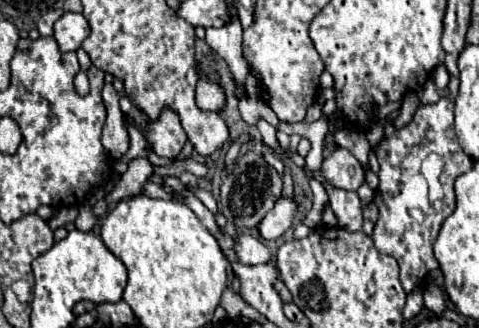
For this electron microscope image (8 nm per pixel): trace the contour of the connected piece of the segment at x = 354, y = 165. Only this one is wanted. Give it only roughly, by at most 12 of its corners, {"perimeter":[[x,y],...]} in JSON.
{"perimeter":[[343,147],[321,165],[321,177],[335,189],[357,191],[363,167]]}

